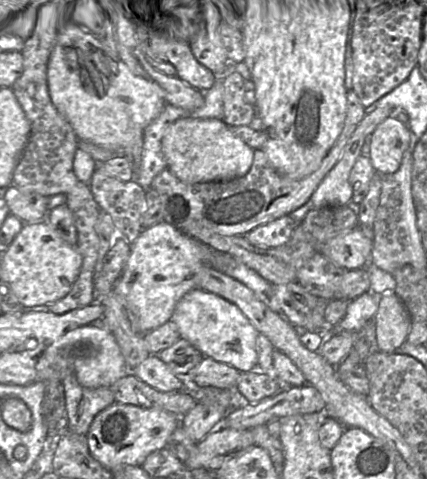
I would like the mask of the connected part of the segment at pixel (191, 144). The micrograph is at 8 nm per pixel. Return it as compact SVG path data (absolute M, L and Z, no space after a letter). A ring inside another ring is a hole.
M180 118L171 123L161 140L166 168L185 183L228 181L244 176L253 163L254 149L216 118Z

